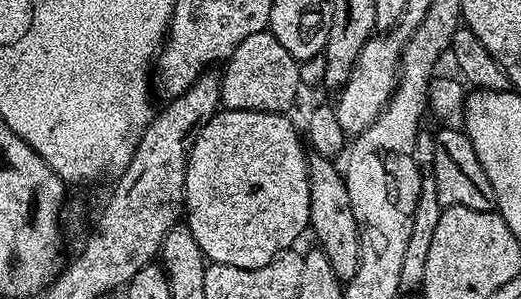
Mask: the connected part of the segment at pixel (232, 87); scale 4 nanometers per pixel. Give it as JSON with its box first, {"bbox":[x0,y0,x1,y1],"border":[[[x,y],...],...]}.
{"bbox":[221,30,300,114],"border":[[[261,30],[256,32],[256,36],[248,36],[248,40],[237,46],[226,59],[226,71],[221,71],[222,106],[228,110],[269,114],[290,112],[300,91],[299,65],[298,59],[291,56],[274,34]]]}

